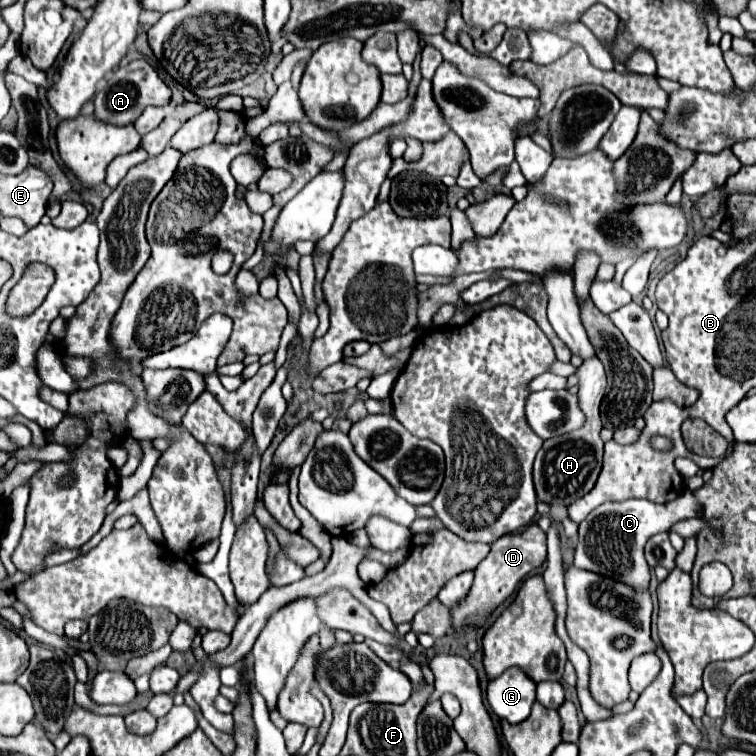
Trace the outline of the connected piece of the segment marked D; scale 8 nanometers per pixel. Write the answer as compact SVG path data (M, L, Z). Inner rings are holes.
M530 523L522 531L500 537L496 543L490 545L488 557L474 571L476 577L474 577L474 585L472 585L468 597L456 609L452 609L452 619L454 619L452 627L458 627L460 623L464 623L468 619L468 615L474 615L474 613L490 615L506 597L512 595L516 585L532 569L536 569L544 563L544 559L546 559L546 533L536 523Z

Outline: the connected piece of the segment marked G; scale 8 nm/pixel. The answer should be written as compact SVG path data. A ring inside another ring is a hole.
M518 667L506 669L488 683L488 703L500 719L520 723L530 717L536 701L536 683Z

